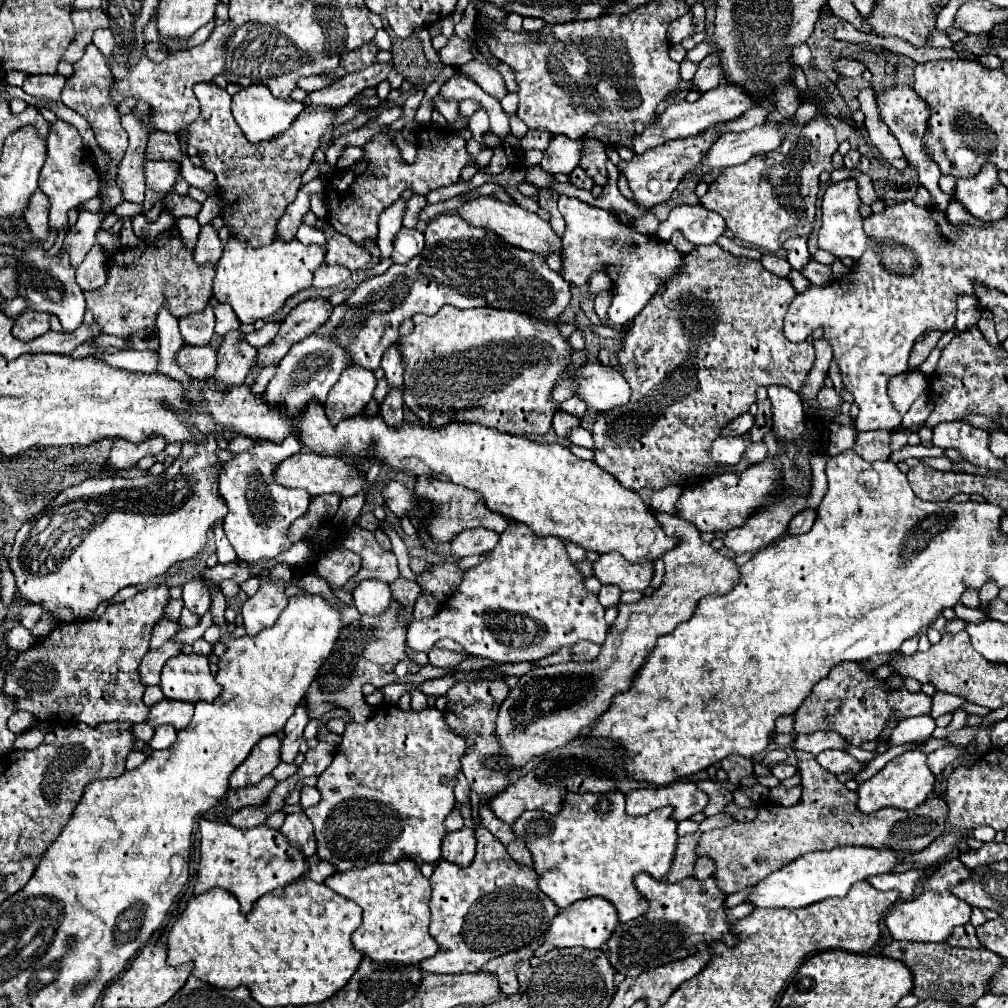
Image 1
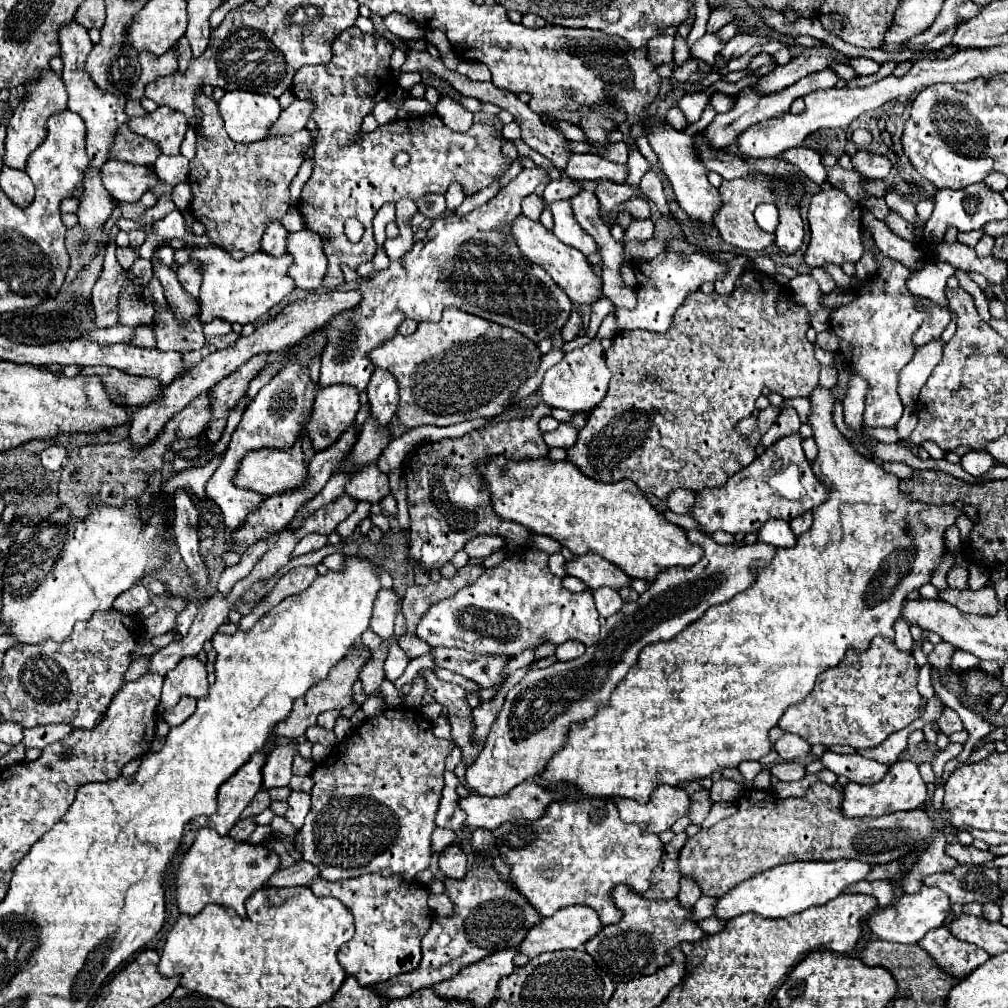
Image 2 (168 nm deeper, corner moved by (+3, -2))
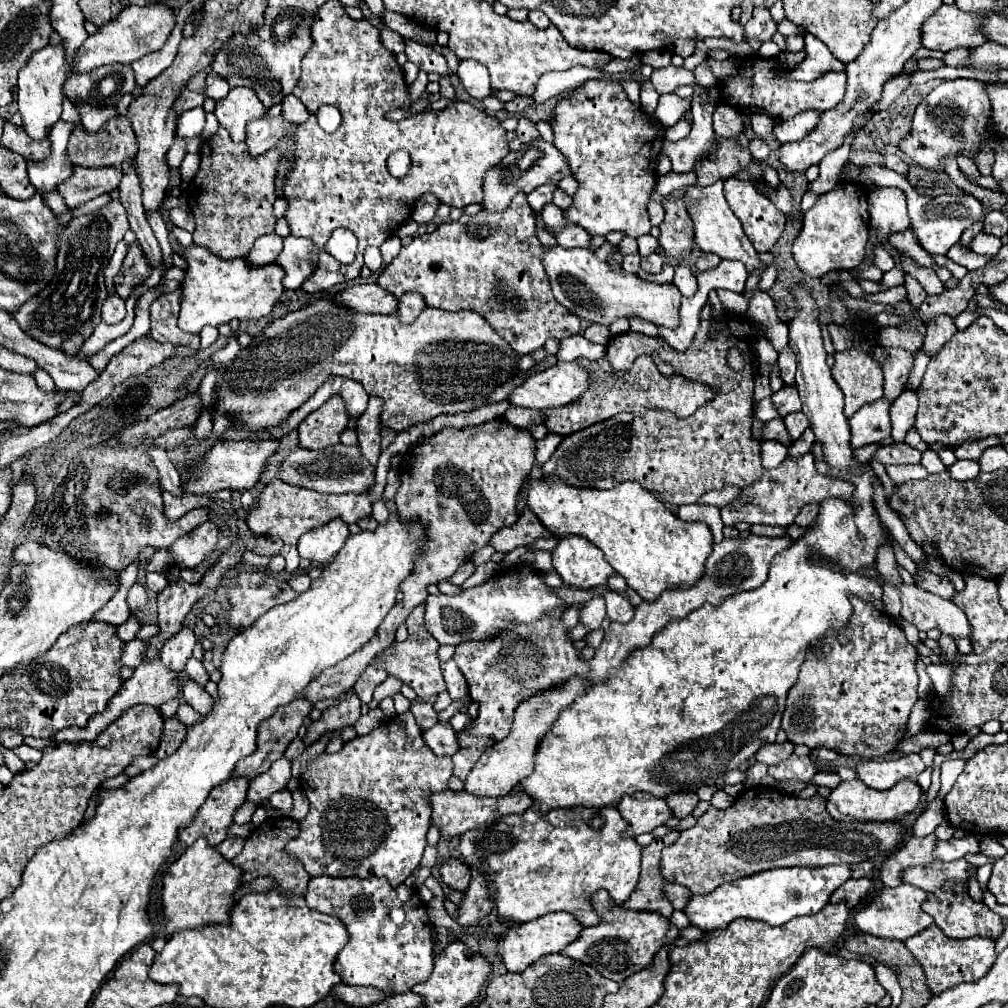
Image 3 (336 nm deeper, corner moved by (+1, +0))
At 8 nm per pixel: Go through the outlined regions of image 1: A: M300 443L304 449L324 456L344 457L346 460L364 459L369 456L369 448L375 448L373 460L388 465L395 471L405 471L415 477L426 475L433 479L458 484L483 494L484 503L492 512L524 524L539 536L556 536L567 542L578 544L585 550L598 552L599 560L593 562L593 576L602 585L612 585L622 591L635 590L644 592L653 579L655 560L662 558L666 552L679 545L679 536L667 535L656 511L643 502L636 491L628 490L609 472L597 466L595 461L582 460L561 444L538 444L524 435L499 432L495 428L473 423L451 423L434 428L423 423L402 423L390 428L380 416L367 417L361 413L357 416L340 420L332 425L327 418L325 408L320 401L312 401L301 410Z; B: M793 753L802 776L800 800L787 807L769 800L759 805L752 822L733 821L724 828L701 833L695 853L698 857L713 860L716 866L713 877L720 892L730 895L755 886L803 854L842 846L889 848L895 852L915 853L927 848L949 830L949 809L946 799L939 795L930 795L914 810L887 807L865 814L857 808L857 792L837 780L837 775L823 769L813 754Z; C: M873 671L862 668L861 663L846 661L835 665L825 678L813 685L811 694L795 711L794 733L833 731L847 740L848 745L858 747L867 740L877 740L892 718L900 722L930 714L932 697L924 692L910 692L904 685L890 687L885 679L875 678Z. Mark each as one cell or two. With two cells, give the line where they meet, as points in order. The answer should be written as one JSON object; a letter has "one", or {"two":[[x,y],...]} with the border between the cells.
{"A":{"two":[[600,555],[615,550],[628,561],[654,562]]},"B":"one","C":"one"}

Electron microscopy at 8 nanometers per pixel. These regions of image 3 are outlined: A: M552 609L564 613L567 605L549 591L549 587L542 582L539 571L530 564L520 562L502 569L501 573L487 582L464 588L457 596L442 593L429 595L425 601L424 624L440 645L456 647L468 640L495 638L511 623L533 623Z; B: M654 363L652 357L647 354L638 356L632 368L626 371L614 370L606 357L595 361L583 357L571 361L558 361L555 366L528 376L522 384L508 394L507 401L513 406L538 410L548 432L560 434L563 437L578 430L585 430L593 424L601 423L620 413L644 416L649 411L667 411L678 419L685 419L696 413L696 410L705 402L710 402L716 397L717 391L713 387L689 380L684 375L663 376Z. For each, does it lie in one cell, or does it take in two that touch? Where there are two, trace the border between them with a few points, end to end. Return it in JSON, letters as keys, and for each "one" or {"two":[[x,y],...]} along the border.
{"A":"one","B":{"two":[[576,361],[587,372],[588,386],[576,399],[559,407],[547,407],[539,411]]}}

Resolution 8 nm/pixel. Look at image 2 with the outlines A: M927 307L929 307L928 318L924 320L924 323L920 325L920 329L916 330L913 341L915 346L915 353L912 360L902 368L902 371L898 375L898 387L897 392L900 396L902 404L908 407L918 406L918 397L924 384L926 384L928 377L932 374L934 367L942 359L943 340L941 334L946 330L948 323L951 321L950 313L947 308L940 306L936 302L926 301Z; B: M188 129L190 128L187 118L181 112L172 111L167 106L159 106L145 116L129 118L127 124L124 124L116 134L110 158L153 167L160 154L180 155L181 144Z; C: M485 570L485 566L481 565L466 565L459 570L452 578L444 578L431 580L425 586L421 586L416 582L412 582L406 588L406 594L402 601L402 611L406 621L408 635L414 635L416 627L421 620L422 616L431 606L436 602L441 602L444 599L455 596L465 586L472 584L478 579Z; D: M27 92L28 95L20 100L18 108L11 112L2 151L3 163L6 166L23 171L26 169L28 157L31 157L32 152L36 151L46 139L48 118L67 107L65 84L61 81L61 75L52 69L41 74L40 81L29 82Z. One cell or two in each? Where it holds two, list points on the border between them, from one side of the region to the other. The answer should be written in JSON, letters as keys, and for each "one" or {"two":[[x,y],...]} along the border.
{"A":{"two":[[939,339],[929,341],[915,349]]},"B":{"two":[[127,122],[128,127],[134,133],[153,141],[163,153]]},"C":"one","D":"one"}

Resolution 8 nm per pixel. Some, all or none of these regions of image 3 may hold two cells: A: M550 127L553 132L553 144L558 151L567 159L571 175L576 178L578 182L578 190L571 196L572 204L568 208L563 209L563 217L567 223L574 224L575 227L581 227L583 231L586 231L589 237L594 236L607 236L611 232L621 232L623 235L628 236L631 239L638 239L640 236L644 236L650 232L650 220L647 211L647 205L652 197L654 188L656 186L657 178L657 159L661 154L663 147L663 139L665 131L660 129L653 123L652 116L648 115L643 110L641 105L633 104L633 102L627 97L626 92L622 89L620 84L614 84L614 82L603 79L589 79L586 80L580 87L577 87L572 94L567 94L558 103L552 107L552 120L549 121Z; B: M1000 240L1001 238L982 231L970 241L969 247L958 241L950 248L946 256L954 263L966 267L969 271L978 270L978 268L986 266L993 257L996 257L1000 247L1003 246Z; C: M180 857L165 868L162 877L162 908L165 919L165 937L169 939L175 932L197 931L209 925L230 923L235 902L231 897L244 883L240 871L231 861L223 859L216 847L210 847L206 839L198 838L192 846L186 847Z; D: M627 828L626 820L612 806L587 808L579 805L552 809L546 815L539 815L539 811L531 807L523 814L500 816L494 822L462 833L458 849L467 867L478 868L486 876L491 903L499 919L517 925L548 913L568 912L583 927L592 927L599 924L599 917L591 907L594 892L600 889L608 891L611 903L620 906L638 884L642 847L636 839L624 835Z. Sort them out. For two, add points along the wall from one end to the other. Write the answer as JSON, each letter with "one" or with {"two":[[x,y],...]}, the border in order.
{"A":"one","B":{"two":[[968,247],[977,254],[987,255],[991,258]]},"C":"one","D":"one"}

